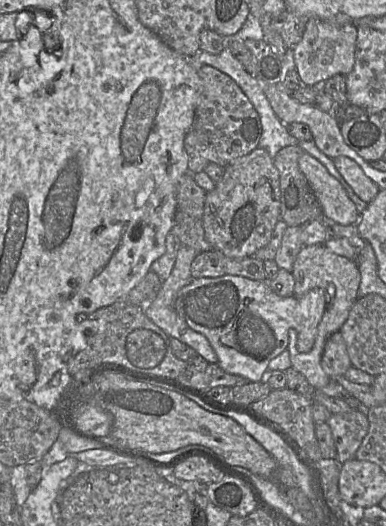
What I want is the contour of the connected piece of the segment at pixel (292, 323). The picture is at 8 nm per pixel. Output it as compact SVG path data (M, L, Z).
M224 275L191 281L177 292L174 309L191 329L207 338L225 372L259 382L265 380L269 362L288 347L288 330L296 328L298 303L293 295L277 295L268 281Z

